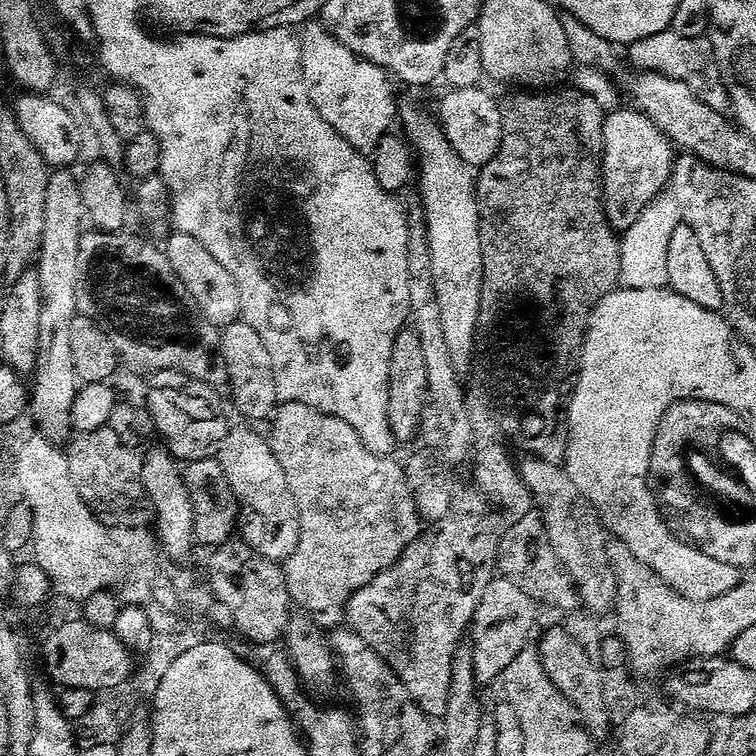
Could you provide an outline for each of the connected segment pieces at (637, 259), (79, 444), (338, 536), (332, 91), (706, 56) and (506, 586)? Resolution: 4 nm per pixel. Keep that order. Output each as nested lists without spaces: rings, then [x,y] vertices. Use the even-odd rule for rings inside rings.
[[[665,194],[654,198],[646,210],[642,210],[642,218],[630,226],[622,234],[622,274],[620,284],[630,290],[658,290],[668,288],[670,274],[670,242],[674,239],[674,230],[684,223],[682,206],[678,206],[678,198]]]
[[[112,428],[85,432],[75,437],[72,445],[67,445],[70,474],[74,474],[74,482],[78,486],[78,494],[91,506],[92,511],[112,528],[143,528],[153,523],[152,503],[148,500],[148,487],[144,485],[144,456],[139,451],[122,442]]]
[[[281,403],[278,411],[275,413],[275,420],[276,425],[272,428],[270,443],[274,454],[278,458],[278,462],[282,462],[282,466],[286,470],[286,478],[290,482],[290,488],[300,511],[300,541],[298,542],[298,550],[294,550],[292,557],[283,565],[284,577],[292,595],[292,603],[297,609],[303,610],[308,614],[332,612],[335,608],[343,609],[347,605],[349,598],[354,594],[358,594],[358,590],[370,586],[387,568],[399,562],[405,550],[419,538],[422,531],[422,521],[418,514],[418,506],[416,505],[416,493],[411,480],[408,479],[405,465],[401,461],[399,464],[396,458],[392,456],[379,456],[371,452],[362,442],[358,430],[354,430],[354,426],[342,422],[342,418],[334,418],[314,406]]]
[[[316,22],[303,29],[302,47],[306,82],[318,114],[322,114],[350,146],[365,154],[375,153],[380,140],[389,135],[392,120],[394,124],[398,116],[397,105],[392,105],[396,96],[392,89],[393,77],[377,64],[363,60]]]
[[[666,31],[627,45],[626,52],[629,62],[637,68],[637,73],[661,72],[664,76],[673,76],[675,80],[689,84],[694,94],[715,112],[728,114],[733,111],[732,98],[724,84],[724,76],[720,73],[720,63],[716,61],[716,51],[712,49],[711,39],[703,36],[682,38],[682,34]]]
[[[497,578],[490,582],[490,586],[486,586],[486,594],[482,594],[482,602],[478,602],[478,610],[474,614],[470,629],[470,636],[476,639],[476,644],[474,643],[476,678],[481,685],[492,684],[495,680],[497,683],[510,666],[510,662],[514,662],[514,658],[518,658],[518,654],[522,654],[522,650],[529,647],[531,640],[528,639],[536,628],[536,611],[538,611],[536,600],[530,598],[530,594],[526,594],[526,590],[522,590],[522,586],[518,586],[514,581]]]

